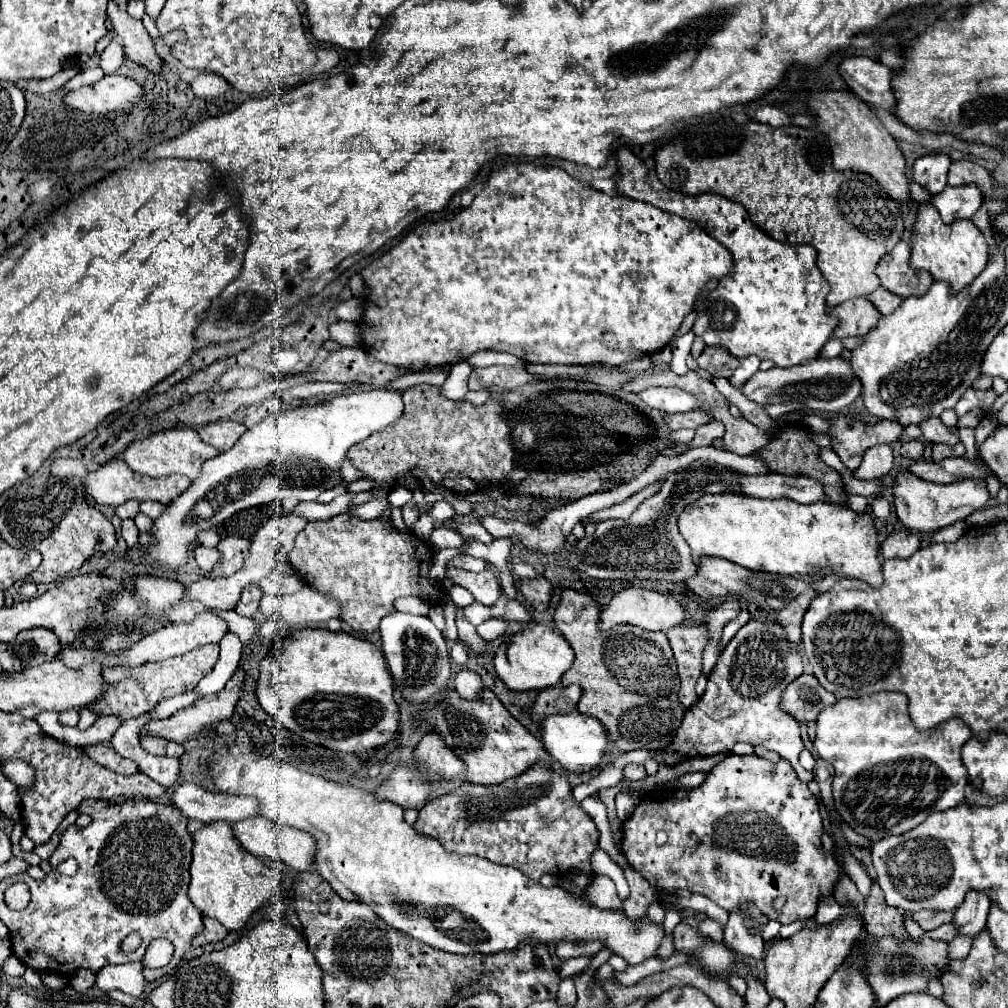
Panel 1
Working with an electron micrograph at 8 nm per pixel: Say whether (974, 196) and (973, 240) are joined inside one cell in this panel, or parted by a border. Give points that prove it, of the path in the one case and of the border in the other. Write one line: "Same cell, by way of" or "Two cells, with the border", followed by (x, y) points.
Two cells, with the border (928, 202), (928, 204), (933, 205), (937, 209), (945, 225), (950, 225), (953, 221), (961, 219), (971, 220)

